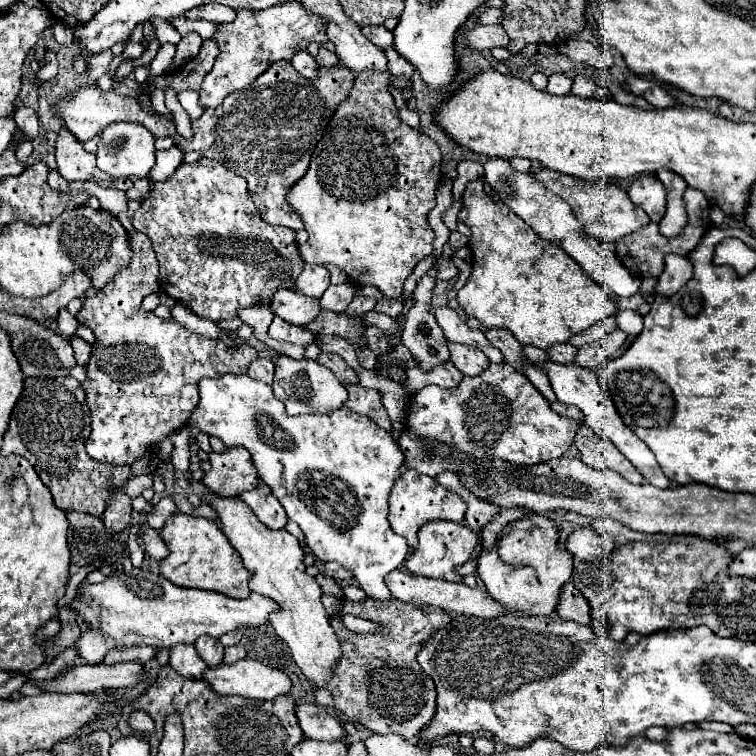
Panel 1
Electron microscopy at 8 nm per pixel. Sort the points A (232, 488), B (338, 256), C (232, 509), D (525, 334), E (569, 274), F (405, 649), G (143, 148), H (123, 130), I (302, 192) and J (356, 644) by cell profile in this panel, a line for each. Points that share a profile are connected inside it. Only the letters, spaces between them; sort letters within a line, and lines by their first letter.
A
B I
C
D E
F J
G H

